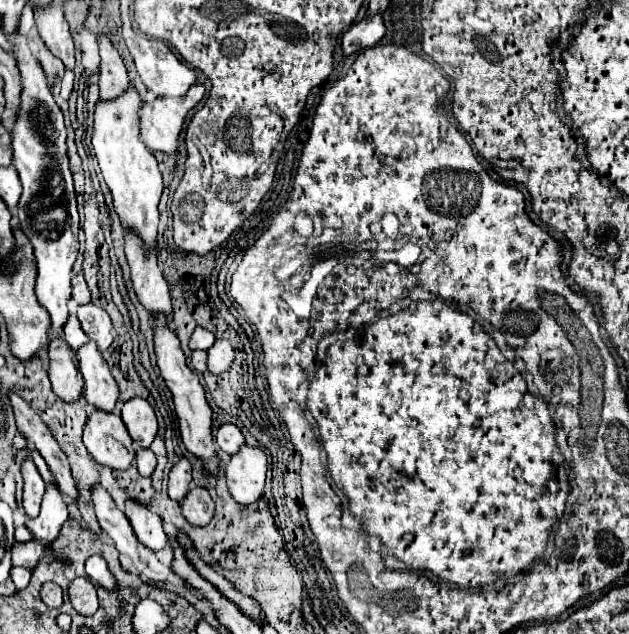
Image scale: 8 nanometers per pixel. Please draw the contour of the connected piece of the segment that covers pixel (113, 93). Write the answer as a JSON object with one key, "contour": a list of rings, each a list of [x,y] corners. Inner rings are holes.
{"contour":[[[99,35],[99,55],[101,55],[101,65],[99,65],[99,97],[101,99],[113,99],[121,95],[129,87],[129,75],[127,67],[123,63],[121,53],[115,49],[115,45],[109,41],[109,37]]]}

